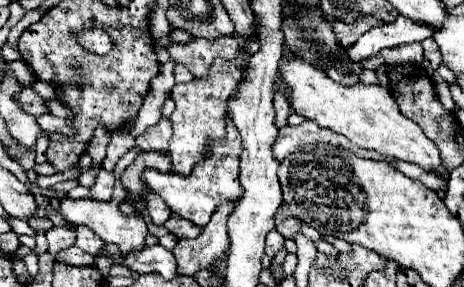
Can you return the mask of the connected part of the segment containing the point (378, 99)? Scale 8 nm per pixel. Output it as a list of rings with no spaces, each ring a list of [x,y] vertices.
[[[284,58],[280,64],[280,80],[282,86],[286,86],[286,90],[290,92],[288,102],[296,114],[314,120],[320,128],[328,128],[336,134],[346,136],[360,148],[376,150],[378,154],[418,164],[424,170],[432,170],[444,180],[448,180],[448,172],[440,160],[440,150],[432,140],[426,138],[426,134],[420,130],[420,126],[416,126],[416,122],[400,114],[396,100],[392,98],[388,88],[380,84],[342,86],[328,78],[324,70],[318,70],[304,60],[288,58]]]

